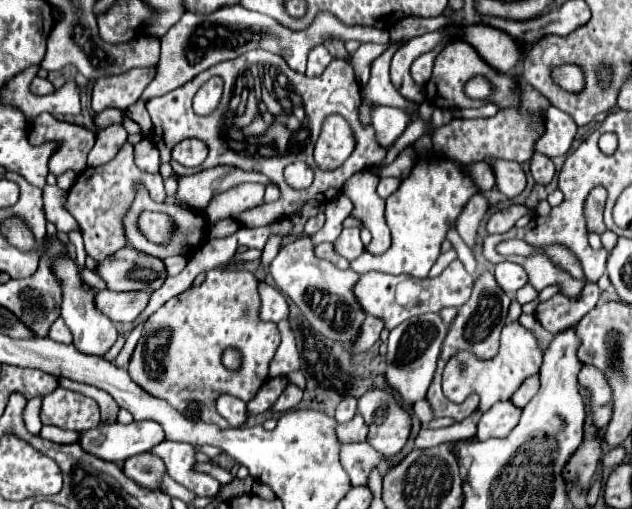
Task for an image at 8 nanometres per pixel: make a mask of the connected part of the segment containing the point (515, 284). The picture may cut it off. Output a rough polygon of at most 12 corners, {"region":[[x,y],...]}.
{"region":[[500,262],[494,276],[502,290],[514,298],[528,282],[520,264]]}

